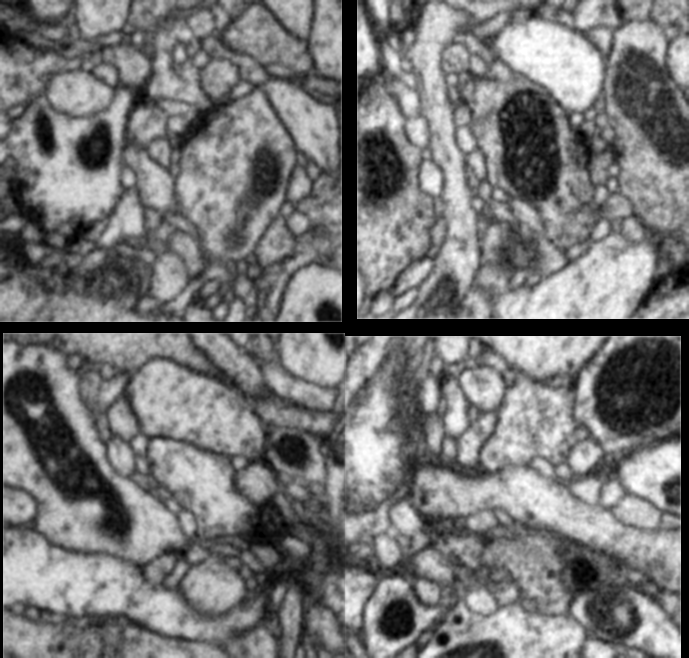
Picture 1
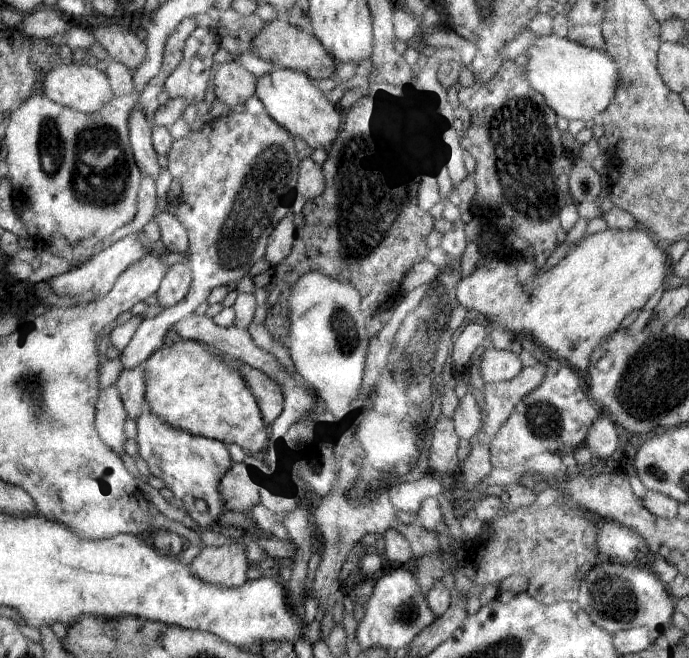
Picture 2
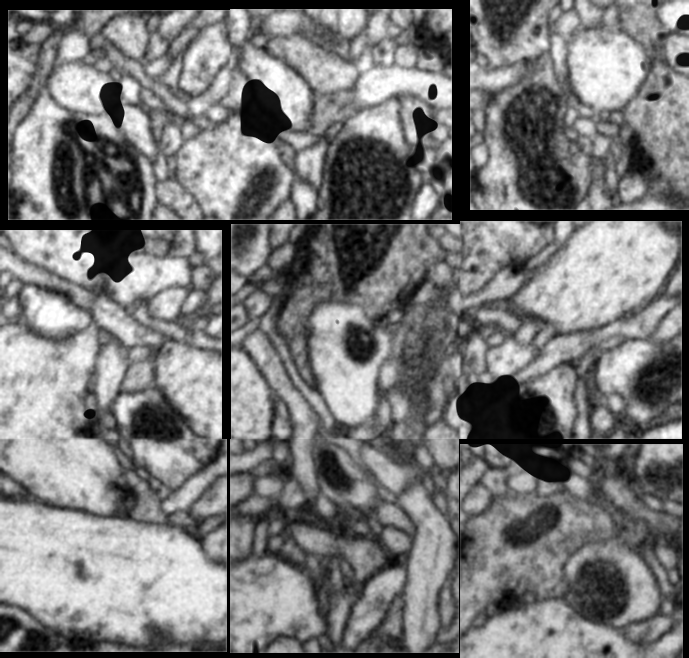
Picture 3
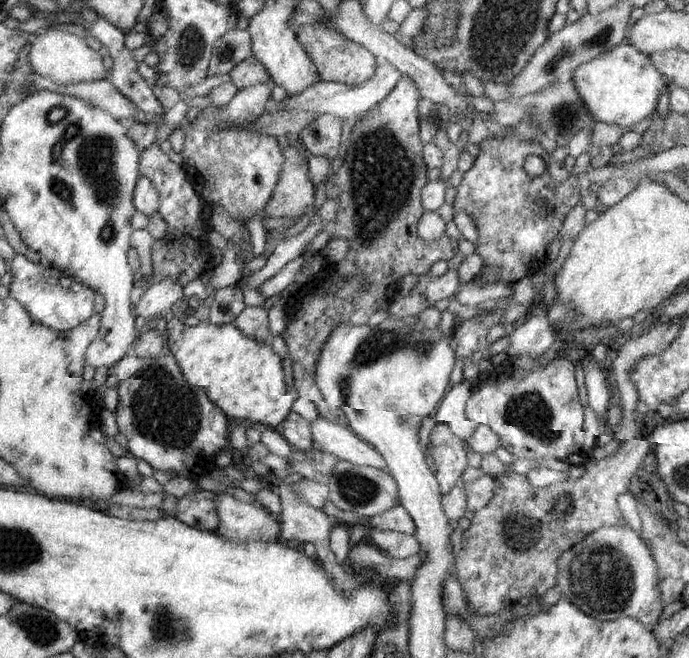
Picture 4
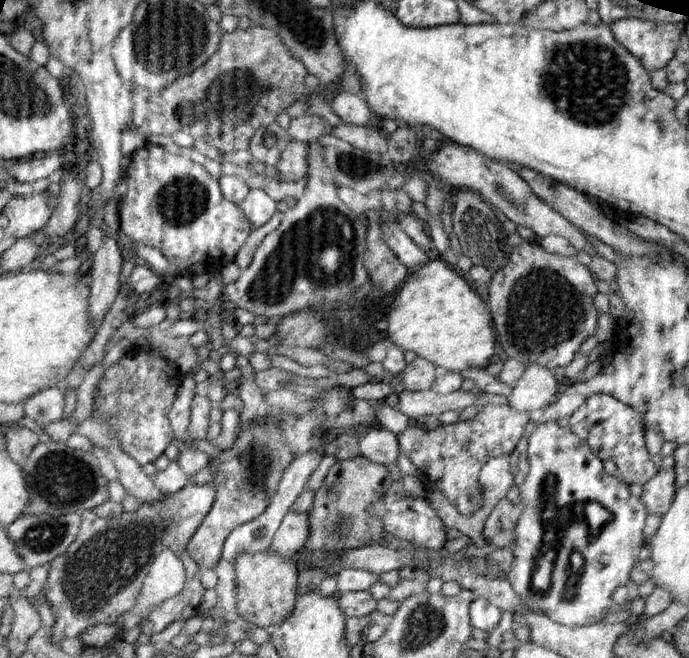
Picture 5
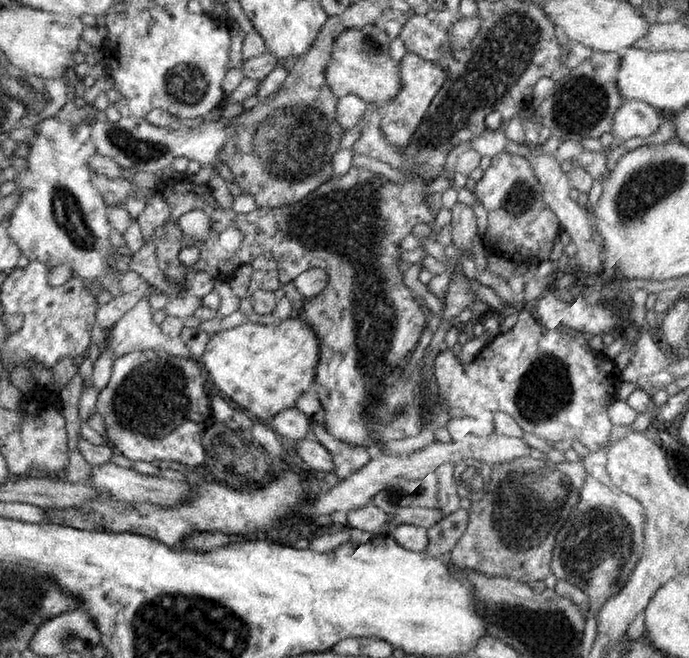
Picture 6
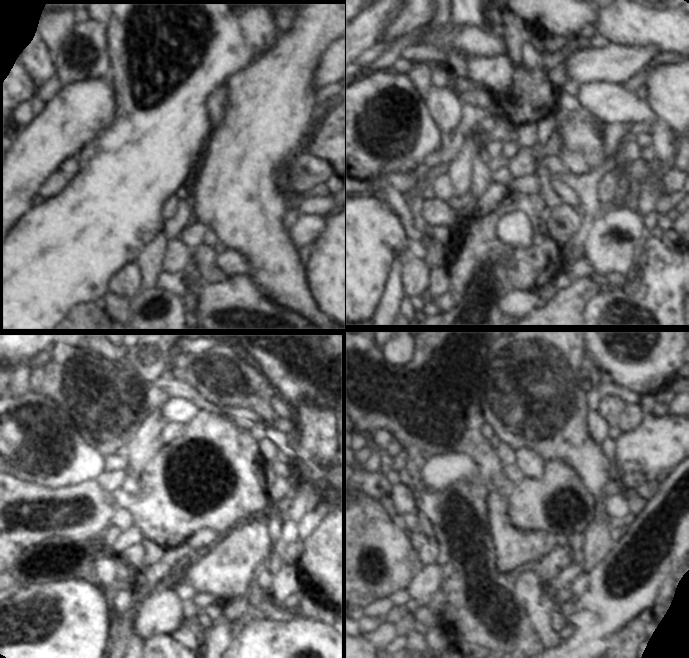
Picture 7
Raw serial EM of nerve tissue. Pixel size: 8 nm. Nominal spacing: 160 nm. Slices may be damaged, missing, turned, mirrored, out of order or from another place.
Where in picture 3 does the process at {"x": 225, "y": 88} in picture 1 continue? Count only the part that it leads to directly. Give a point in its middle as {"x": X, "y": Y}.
{"x": 234, "y": 90}

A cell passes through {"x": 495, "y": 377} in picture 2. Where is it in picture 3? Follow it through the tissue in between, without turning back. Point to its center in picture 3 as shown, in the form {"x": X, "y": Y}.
{"x": 503, "y": 361}

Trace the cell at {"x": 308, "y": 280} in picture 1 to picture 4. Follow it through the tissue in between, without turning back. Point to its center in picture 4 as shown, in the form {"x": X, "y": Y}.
{"x": 374, "y": 379}

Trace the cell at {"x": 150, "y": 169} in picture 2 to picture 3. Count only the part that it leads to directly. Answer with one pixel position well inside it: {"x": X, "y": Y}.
{"x": 135, "y": 123}

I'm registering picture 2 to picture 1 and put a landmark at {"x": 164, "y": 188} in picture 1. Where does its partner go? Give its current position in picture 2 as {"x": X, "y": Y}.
{"x": 167, "y": 196}

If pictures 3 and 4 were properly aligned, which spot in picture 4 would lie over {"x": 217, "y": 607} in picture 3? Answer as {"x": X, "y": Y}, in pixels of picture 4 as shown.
{"x": 219, "y": 610}

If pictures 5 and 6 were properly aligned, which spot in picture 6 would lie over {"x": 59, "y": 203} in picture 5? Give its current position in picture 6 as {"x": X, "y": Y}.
{"x": 658, "y": 364}

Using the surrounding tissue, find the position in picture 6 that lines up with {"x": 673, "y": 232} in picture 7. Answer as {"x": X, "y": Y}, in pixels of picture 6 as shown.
{"x": 92, "y": 95}

